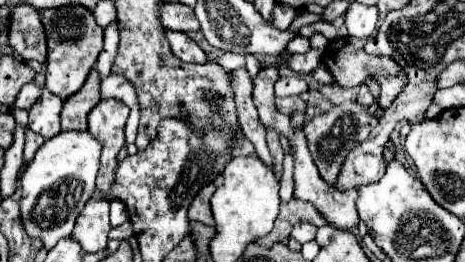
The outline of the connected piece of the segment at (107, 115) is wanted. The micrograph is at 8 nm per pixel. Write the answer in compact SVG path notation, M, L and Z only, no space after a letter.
M115 99L101 101L89 113L89 133L95 135L95 139L99 139L99 143L103 145L101 169L97 173L97 189L103 191L105 195L109 193L113 183L117 153L125 145L123 127L125 127L127 115L129 115L127 105Z

